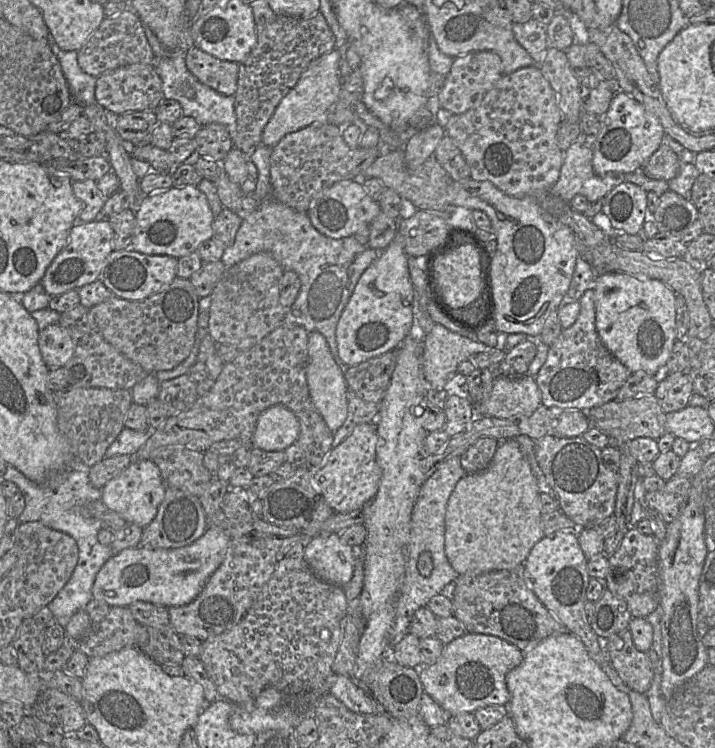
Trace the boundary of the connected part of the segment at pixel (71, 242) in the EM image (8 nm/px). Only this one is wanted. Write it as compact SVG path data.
M108 219L76 222L70 231L66 247L55 257L41 280L46 292L57 296L99 279L109 255L114 251L113 238L114 231Z

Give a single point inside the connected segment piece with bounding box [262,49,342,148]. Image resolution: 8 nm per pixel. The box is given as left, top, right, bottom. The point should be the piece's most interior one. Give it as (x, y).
(318, 87)

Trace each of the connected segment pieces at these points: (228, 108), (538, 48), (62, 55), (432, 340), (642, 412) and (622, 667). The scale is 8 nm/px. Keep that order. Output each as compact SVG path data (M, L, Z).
M175 54L173 56L156 58L154 65L163 82L163 94L165 99L173 99L180 103L183 116L194 118L201 126L210 123L224 125L235 143L237 132L237 119L235 114L235 96L225 96L212 88L202 84L187 68L185 54Z
M532 18L526 23L514 23L513 33L519 44L526 49L534 60L534 65L541 66L549 48L547 26Z
M49 35L48 41L51 50L61 64L72 95L72 101L80 105L96 104L95 87L98 77L89 75L80 68L78 51L64 51L60 49L51 35Z
M434 323L431 331L425 335L424 351L422 354L422 368L425 379L430 388L444 389L445 384L458 373L457 366L460 362L468 360L468 357L481 352L488 352L492 348L480 342L472 340L458 333L452 332L440 323Z
M654 394L640 395L624 401L614 399L589 409L587 416L592 428L598 428L617 443L628 443L640 437L658 440L666 432L666 413L661 409Z
M627 628L607 638L607 650L611 664L625 685L633 691L645 694L654 677L646 652L636 649Z

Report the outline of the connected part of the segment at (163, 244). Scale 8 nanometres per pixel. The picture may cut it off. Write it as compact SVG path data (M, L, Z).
M194 185L173 186L144 196L135 213L135 229L128 249L147 255L181 258L197 251L200 244L213 238L213 215L206 195Z

